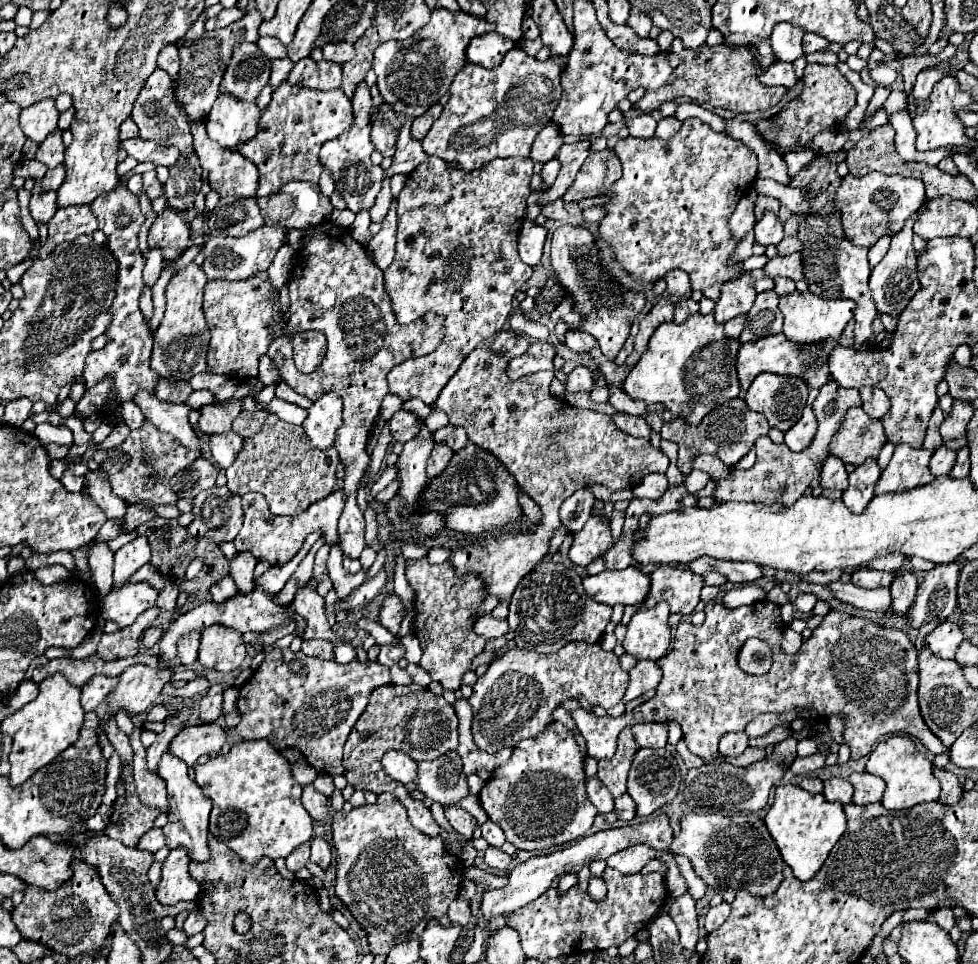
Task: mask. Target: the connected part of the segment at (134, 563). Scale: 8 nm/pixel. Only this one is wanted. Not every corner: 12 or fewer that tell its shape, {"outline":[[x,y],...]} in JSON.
{"outline":[[147,536],[115,552],[113,586],[147,564],[151,548]]}

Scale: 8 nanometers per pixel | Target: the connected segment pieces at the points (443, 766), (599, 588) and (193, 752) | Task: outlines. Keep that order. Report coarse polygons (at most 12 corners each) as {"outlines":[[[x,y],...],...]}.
{"outlines":[[[457,750],[419,762],[417,786],[449,806],[469,788]],[[629,566],[583,578],[601,604],[641,606],[649,574]],[[213,722],[185,726],[169,752],[195,766],[203,754],[215,756],[227,742]]]}

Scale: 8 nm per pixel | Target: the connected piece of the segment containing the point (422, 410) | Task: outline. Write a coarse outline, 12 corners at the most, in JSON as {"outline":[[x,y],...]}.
{"outline":[[418,398],[403,404],[403,409],[418,415],[422,420],[432,412],[432,407]]}

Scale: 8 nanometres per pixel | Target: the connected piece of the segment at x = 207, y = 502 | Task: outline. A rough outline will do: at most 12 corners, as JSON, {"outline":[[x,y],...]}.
{"outline":[[213,486],[195,498],[193,536],[235,540],[241,496]]}

